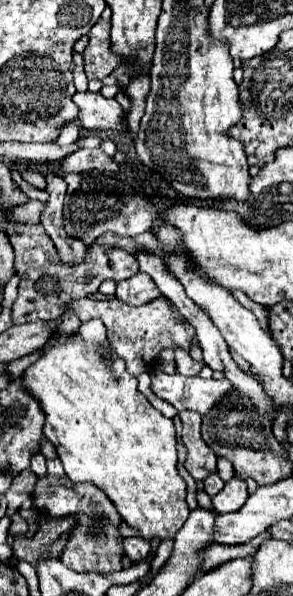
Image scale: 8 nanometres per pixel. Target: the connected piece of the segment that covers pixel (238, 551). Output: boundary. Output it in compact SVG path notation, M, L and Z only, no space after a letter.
M268 532L252 538L248 544L236 544L236 546L226 546L226 544L212 544L210 548L204 550L204 568L202 572L208 572L216 566L220 566L222 562L226 560L232 560L232 558L238 558L238 556L248 556L252 552L258 550L258 546L262 544L262 538L264 536L270 536Z

